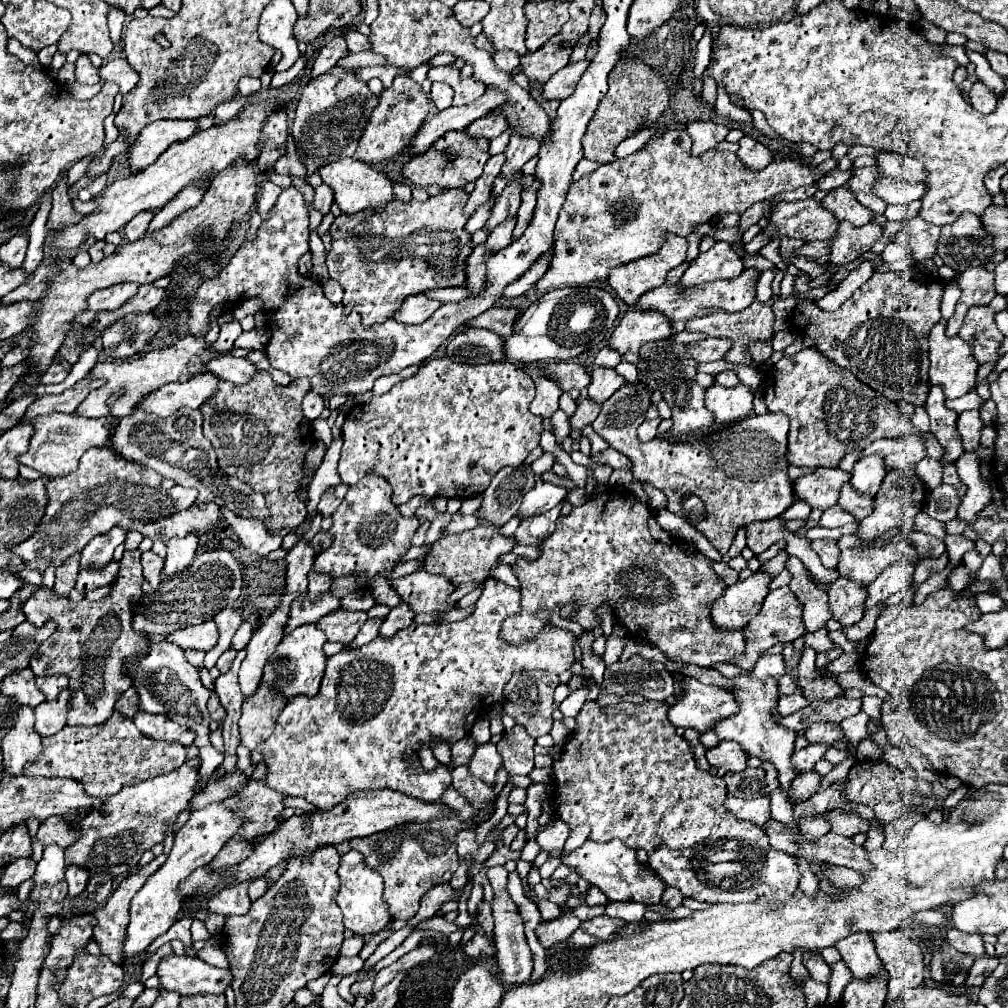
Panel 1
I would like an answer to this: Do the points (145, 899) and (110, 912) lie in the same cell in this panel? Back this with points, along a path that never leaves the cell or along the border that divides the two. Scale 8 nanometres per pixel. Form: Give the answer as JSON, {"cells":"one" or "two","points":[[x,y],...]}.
{"cells":"two","points":[[125,963],[123,961],[122,942],[131,920],[130,907],[132,898],[140,891],[144,882],[166,862],[167,856]]}

